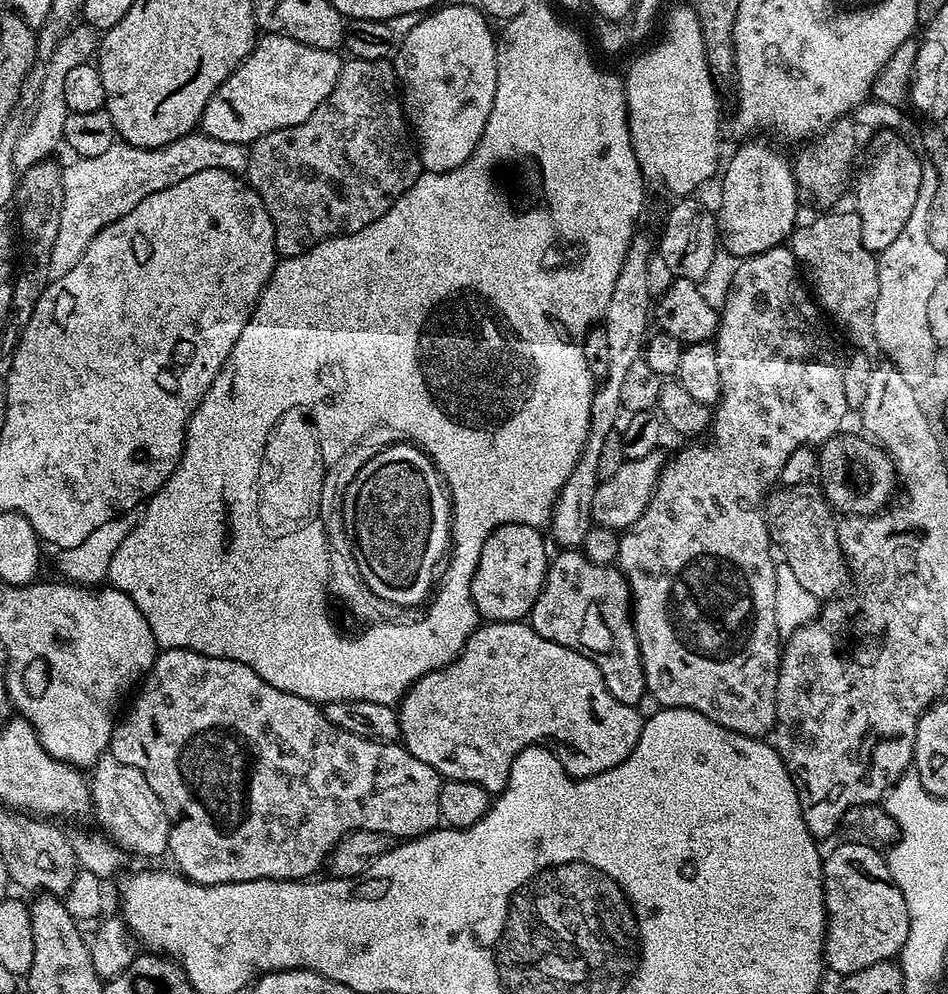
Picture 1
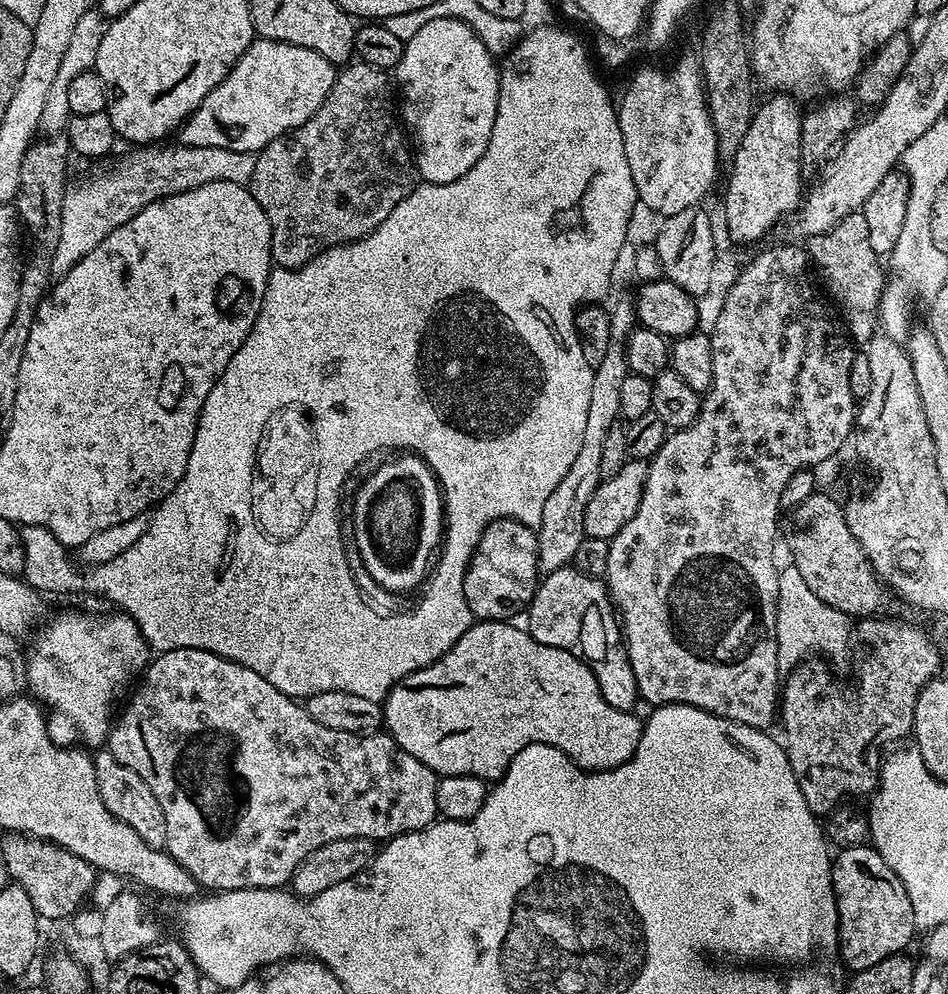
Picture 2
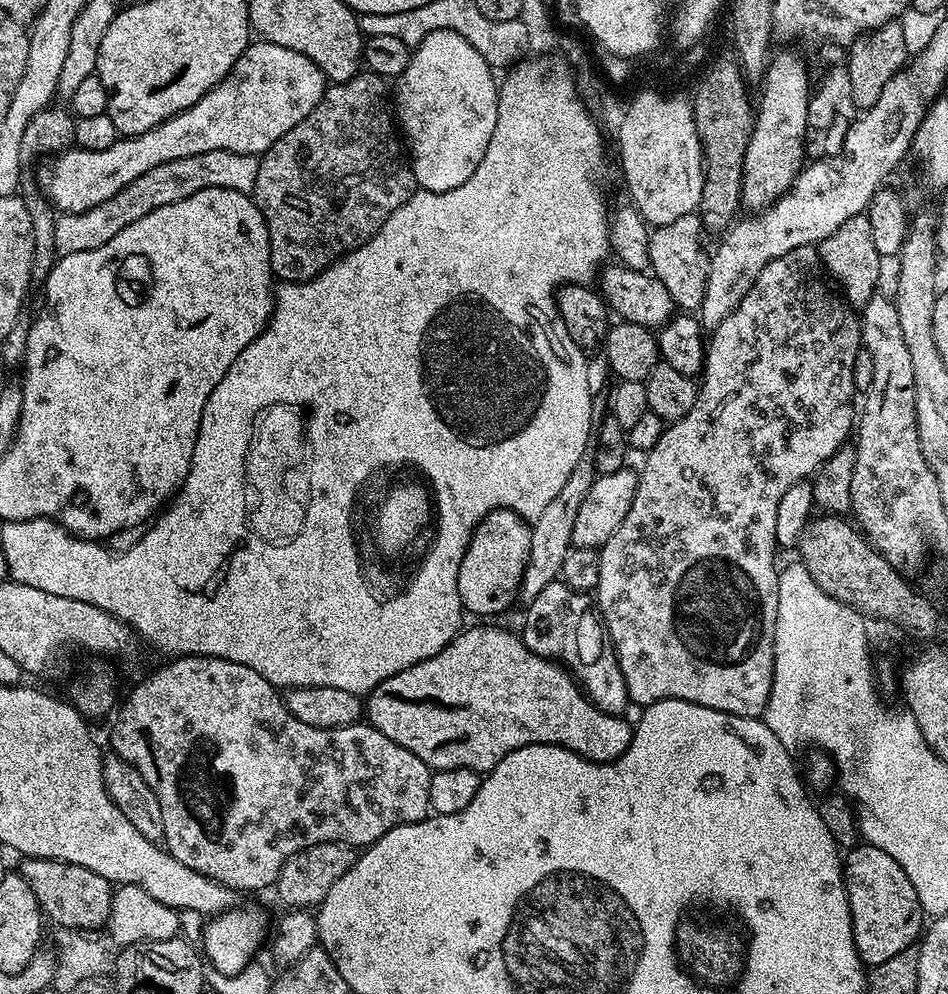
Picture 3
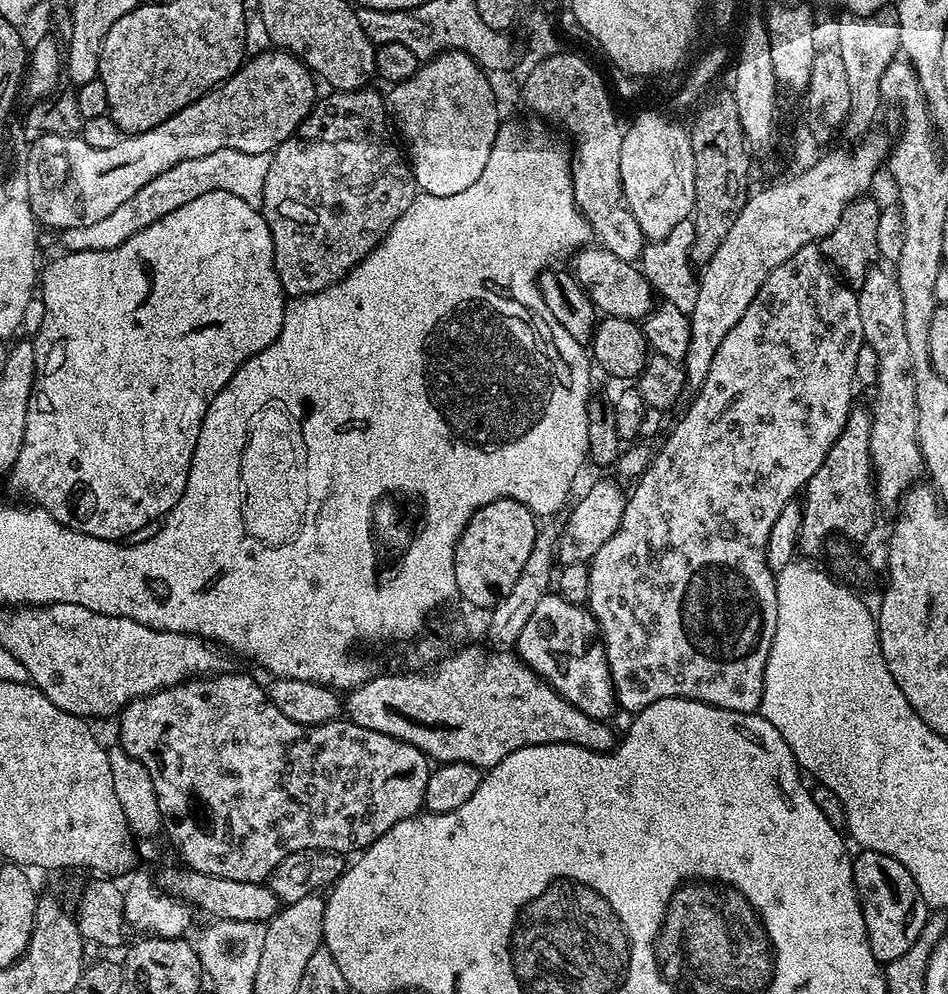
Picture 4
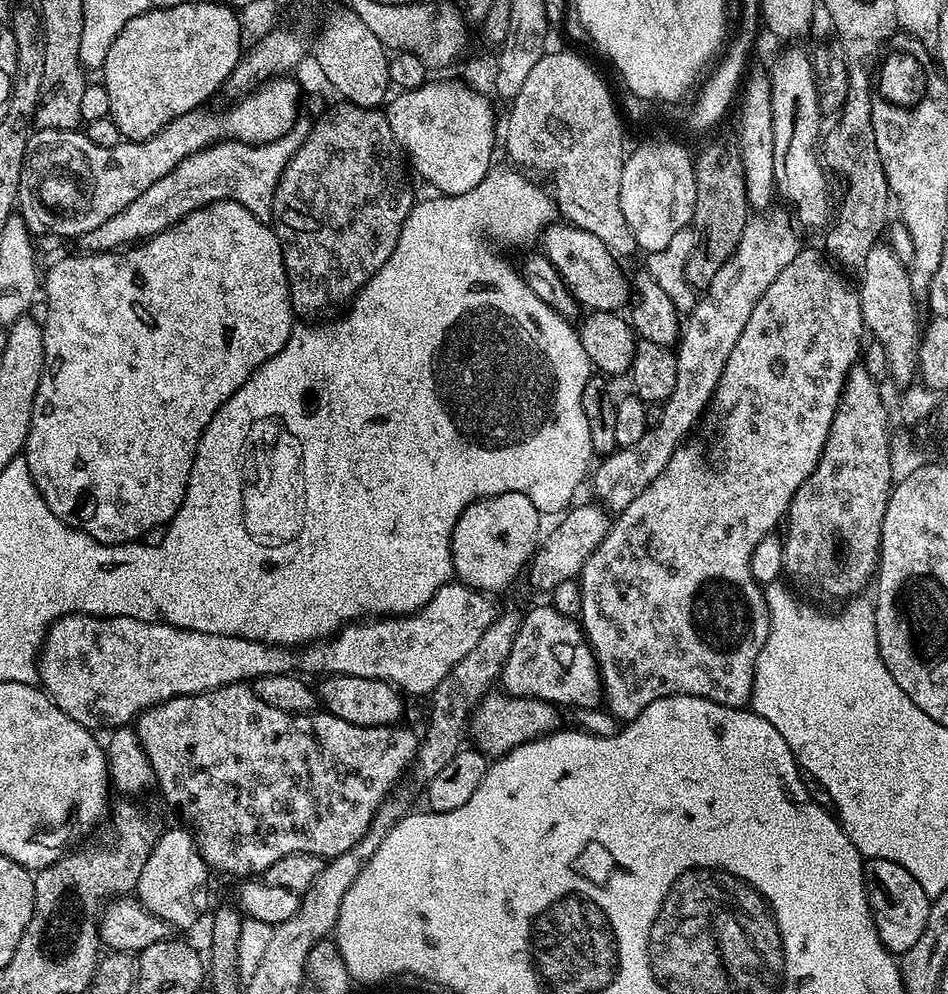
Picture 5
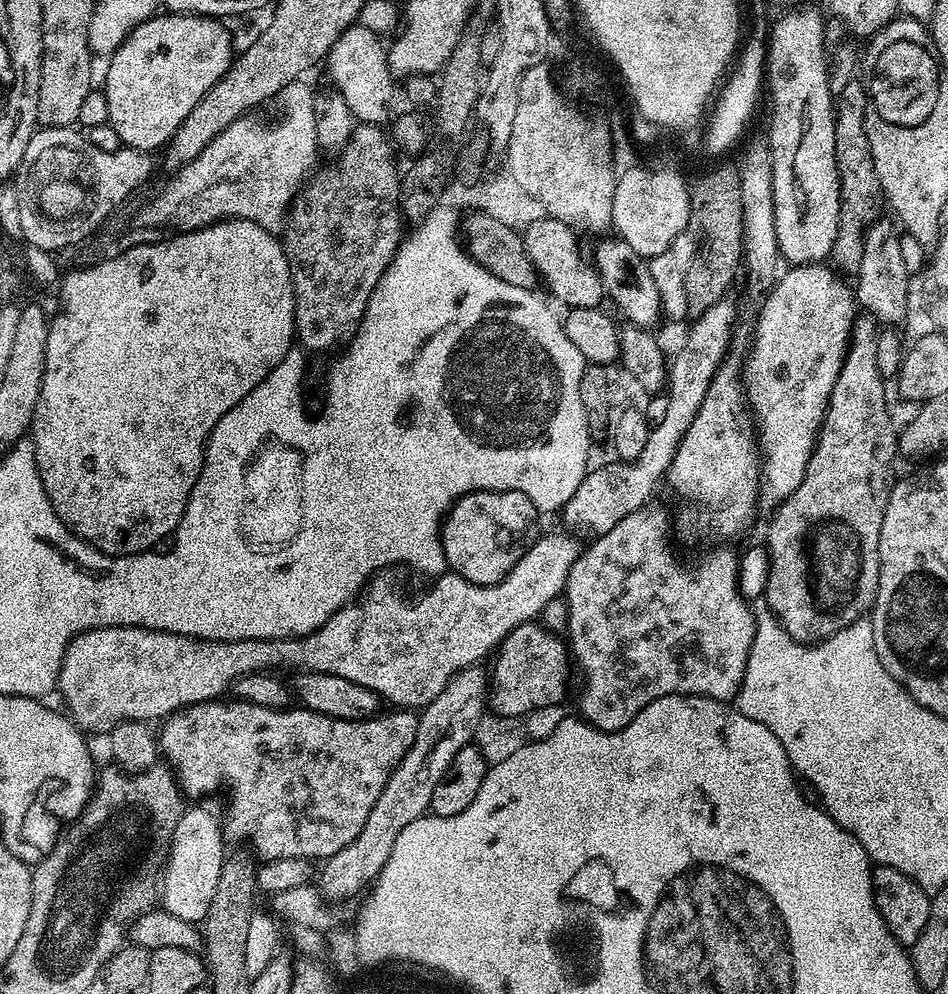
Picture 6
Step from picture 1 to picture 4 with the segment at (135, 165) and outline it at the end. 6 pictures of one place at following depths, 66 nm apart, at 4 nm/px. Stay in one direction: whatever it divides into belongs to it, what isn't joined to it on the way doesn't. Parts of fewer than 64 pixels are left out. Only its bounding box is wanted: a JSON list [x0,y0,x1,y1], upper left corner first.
[59,150,271,252]

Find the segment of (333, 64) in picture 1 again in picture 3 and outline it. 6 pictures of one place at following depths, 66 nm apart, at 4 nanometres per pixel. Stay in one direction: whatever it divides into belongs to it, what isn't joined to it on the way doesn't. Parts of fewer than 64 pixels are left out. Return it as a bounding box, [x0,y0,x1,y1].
[38,39,326,214]

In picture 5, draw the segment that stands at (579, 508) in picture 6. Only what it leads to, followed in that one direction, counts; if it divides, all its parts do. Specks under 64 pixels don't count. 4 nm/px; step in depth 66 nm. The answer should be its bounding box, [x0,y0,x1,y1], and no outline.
[590,211,802,513]

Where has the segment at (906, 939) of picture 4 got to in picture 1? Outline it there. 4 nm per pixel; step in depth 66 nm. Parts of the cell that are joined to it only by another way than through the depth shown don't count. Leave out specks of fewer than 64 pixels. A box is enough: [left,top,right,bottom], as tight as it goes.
[823,843,910,978]

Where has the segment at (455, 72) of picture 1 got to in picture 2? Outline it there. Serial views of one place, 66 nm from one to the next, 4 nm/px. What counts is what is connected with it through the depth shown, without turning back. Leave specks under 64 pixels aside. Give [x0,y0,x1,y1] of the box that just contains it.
[394,18,500,182]

